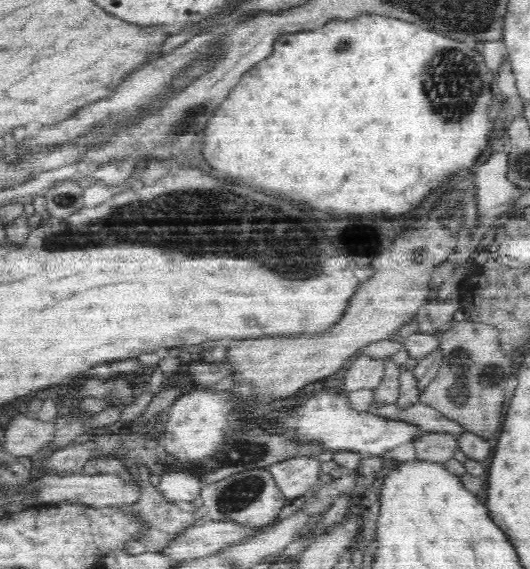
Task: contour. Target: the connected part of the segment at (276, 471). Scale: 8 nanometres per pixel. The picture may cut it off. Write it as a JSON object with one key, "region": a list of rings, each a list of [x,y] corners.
{"region":[[[299,455],[268,467],[286,498],[302,495],[319,485],[320,462],[315,455]]]}

